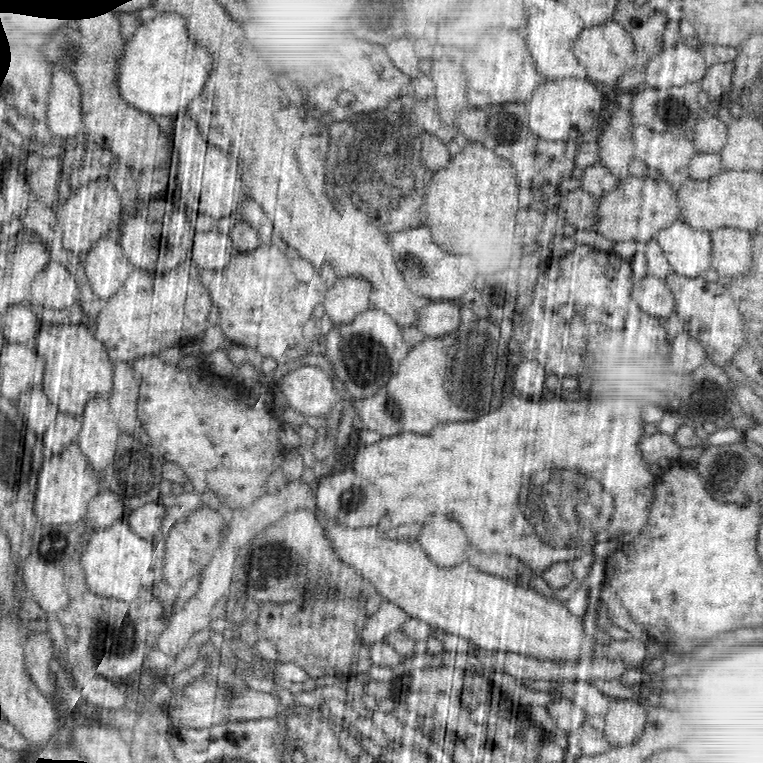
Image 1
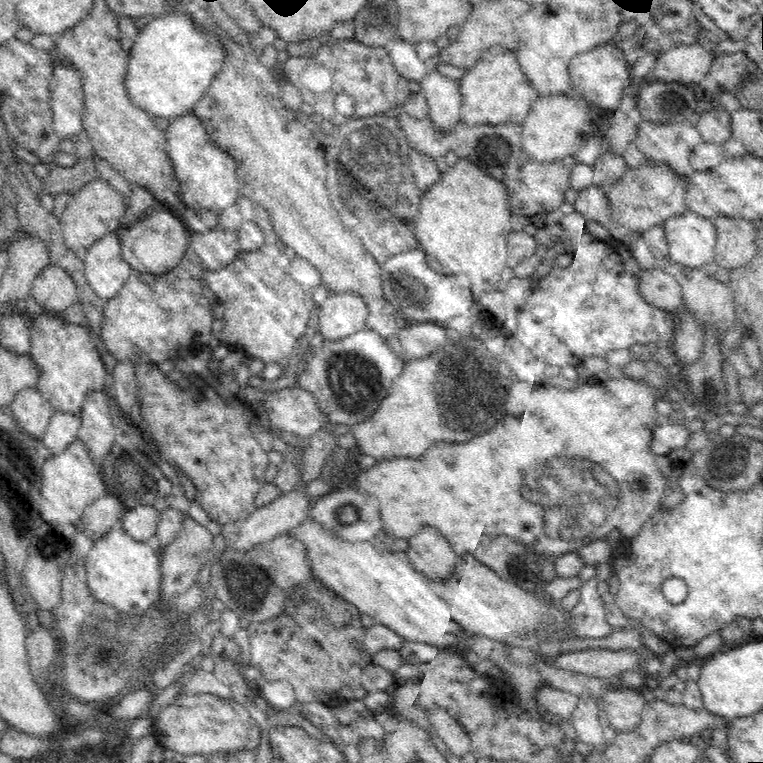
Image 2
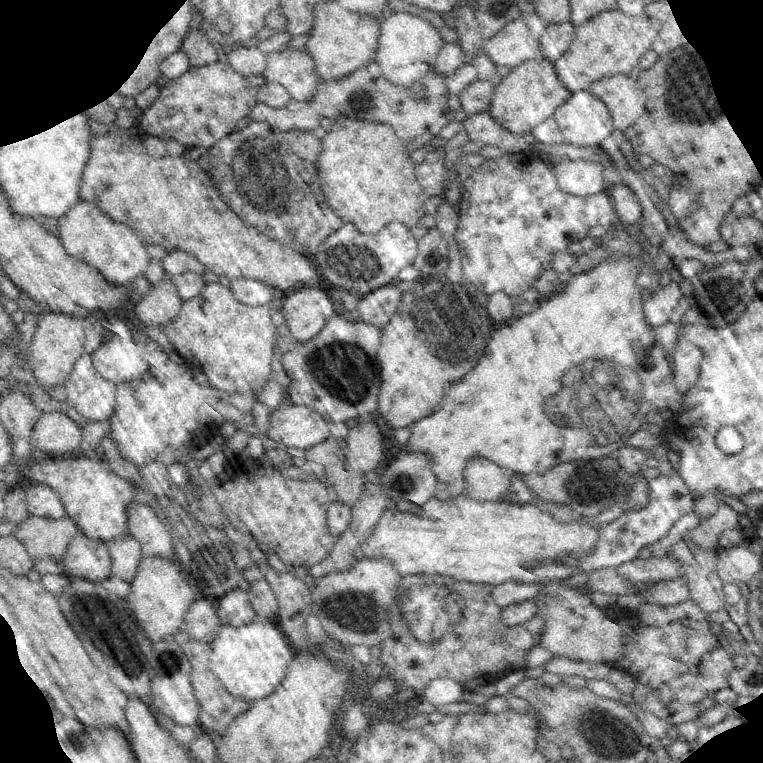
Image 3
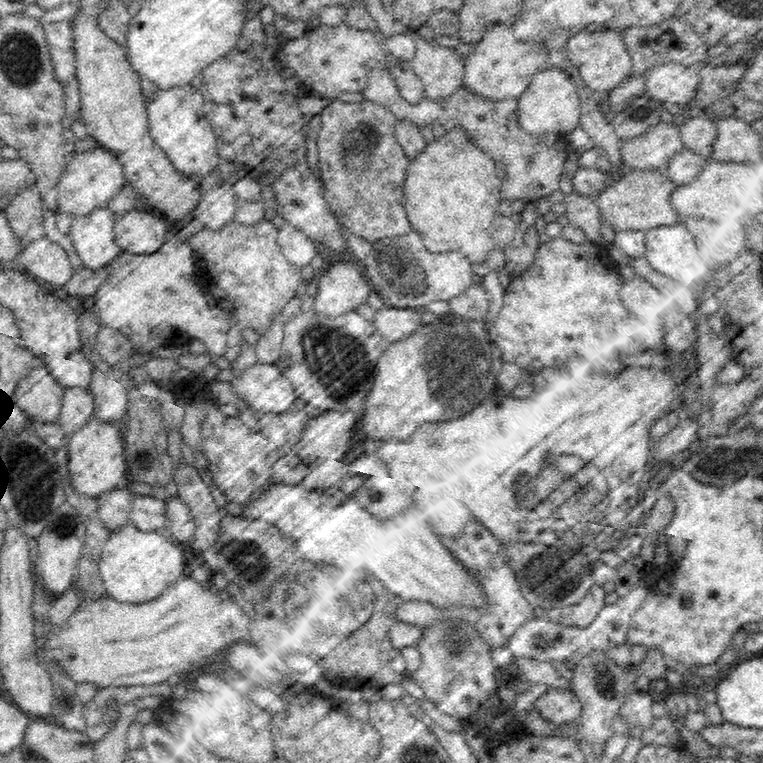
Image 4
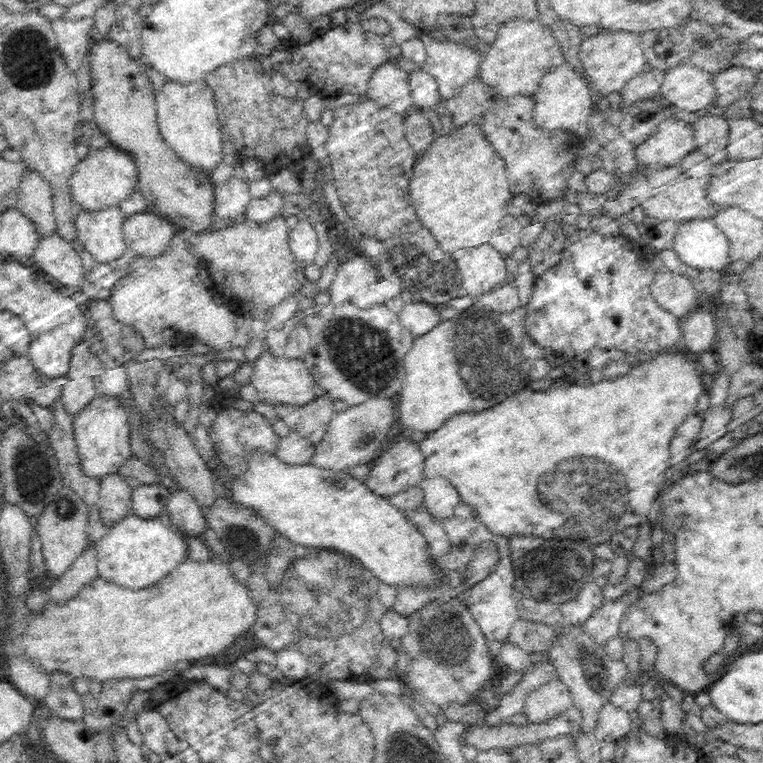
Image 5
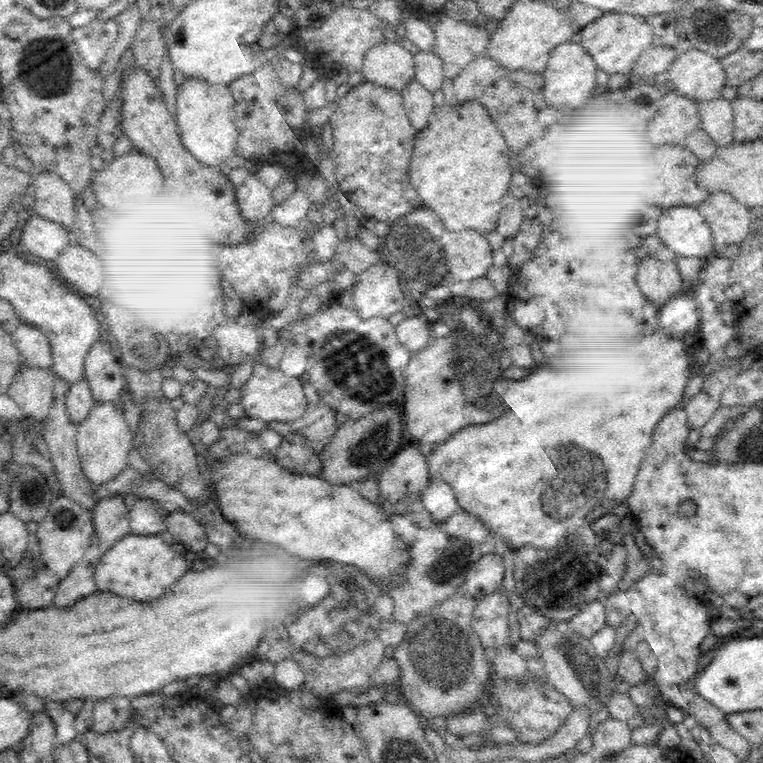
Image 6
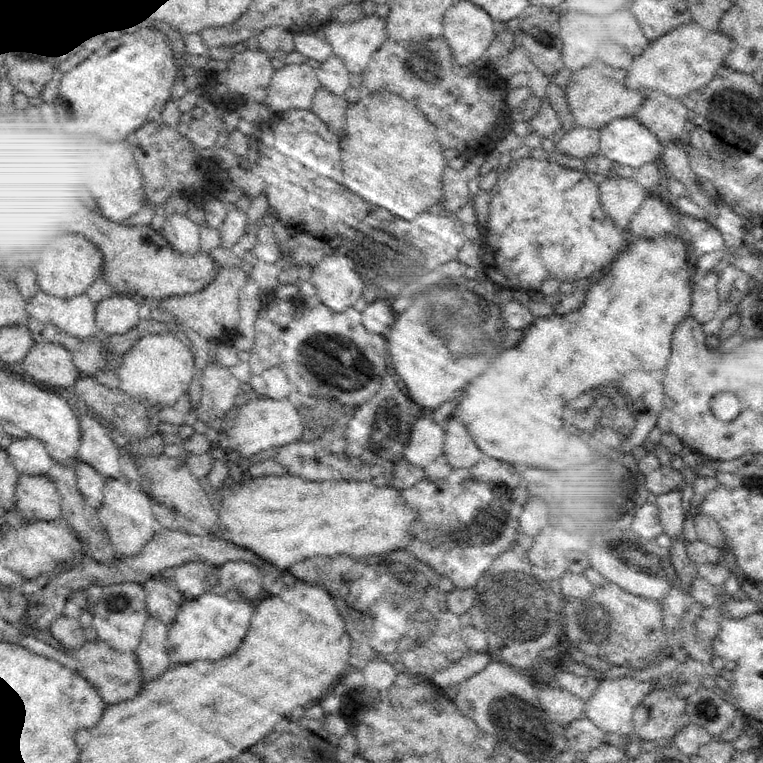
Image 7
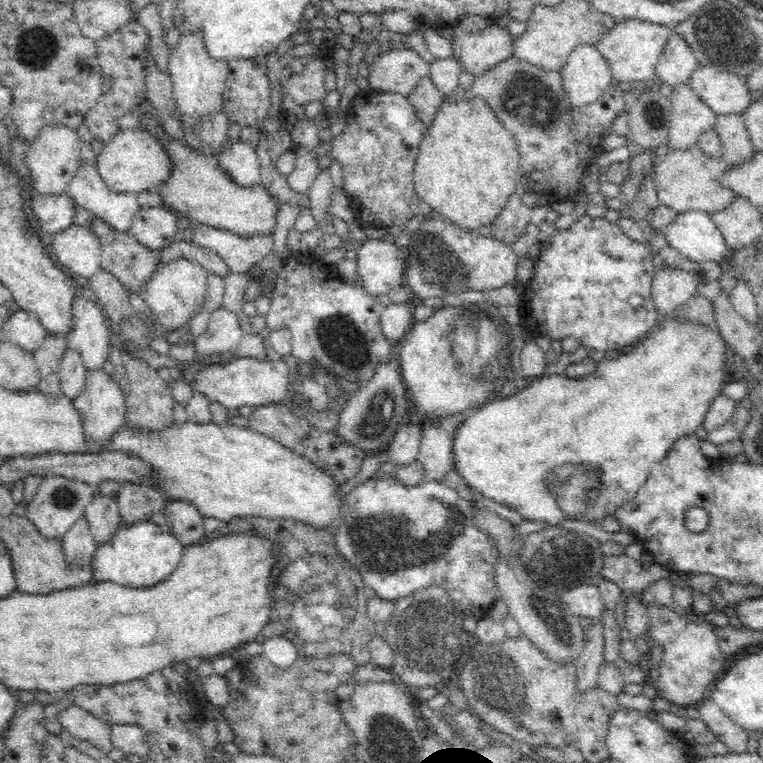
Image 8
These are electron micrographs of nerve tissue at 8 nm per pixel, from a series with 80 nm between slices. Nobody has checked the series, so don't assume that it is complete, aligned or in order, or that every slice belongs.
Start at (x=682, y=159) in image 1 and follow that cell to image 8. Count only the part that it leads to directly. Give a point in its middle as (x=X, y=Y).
(x=691, y=117)

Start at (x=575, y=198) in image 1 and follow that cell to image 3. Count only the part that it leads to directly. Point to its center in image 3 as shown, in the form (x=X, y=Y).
(x=483, y=129)

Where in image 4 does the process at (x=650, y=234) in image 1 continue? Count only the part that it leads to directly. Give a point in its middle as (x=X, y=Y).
(x=639, y=200)

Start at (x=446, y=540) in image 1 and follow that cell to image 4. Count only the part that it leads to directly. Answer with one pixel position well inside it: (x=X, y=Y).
(x=449, y=515)

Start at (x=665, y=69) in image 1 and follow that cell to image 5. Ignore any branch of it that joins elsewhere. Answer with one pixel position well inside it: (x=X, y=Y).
(x=687, y=87)

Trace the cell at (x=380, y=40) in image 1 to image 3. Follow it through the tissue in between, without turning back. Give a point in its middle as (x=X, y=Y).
(x=201, y=52)

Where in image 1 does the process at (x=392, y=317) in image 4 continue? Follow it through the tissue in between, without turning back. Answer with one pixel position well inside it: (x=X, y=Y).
(x=438, y=318)

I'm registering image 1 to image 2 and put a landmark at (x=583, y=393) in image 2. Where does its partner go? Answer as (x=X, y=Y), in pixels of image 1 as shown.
(x=581, y=399)

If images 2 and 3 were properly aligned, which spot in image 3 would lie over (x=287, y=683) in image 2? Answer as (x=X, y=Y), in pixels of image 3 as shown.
(x=445, y=683)

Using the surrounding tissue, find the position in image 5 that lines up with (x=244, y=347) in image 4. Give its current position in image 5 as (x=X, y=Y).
(x=272, y=344)

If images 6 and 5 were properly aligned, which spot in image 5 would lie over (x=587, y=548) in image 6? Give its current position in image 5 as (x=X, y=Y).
(x=588, y=532)

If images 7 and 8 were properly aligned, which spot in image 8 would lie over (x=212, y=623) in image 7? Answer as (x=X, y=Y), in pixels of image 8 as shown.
(x=140, y=551)

